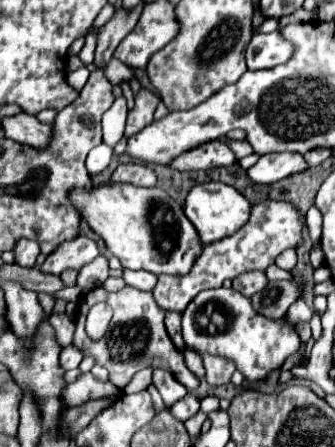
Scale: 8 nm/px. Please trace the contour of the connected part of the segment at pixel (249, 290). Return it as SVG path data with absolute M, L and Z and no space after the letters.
M251 270L245 274L239 274L239 278L233 280L233 288L239 290L243 296L253 296L259 290L263 290L267 286L267 276L261 270Z

